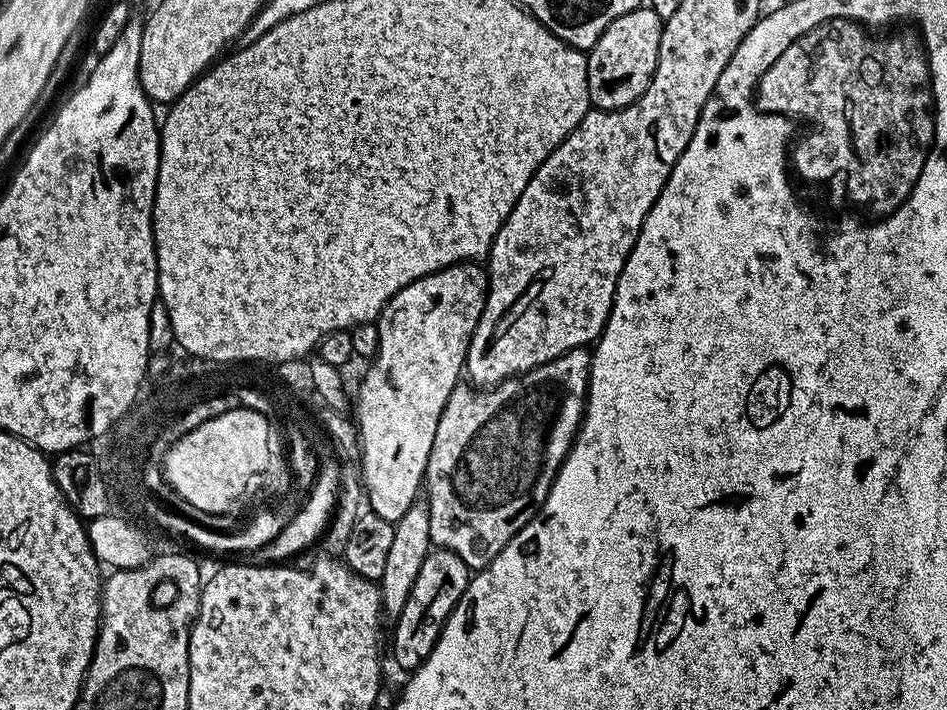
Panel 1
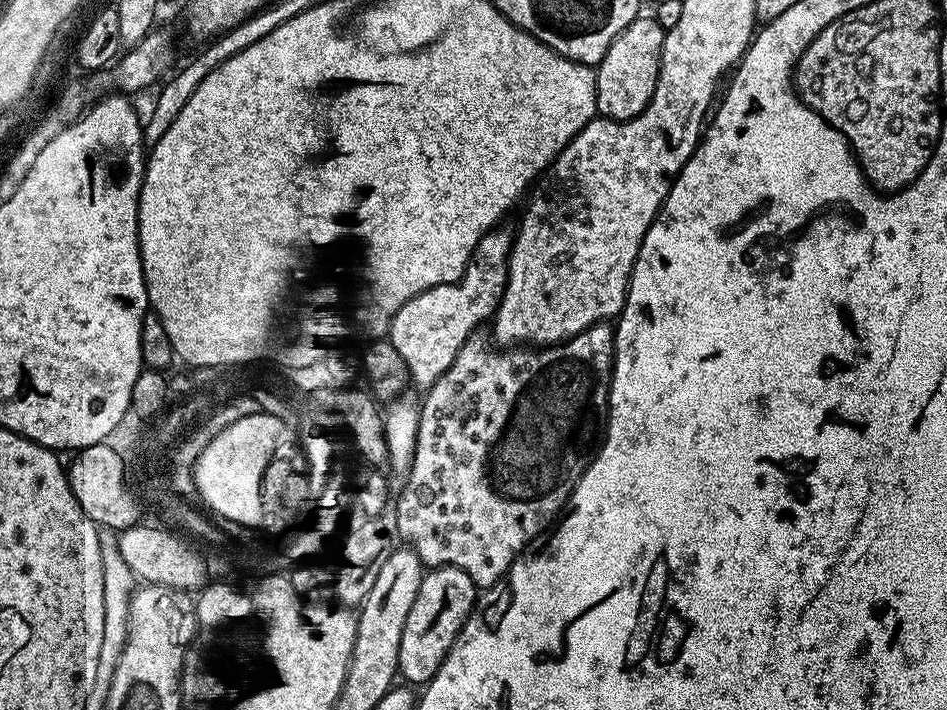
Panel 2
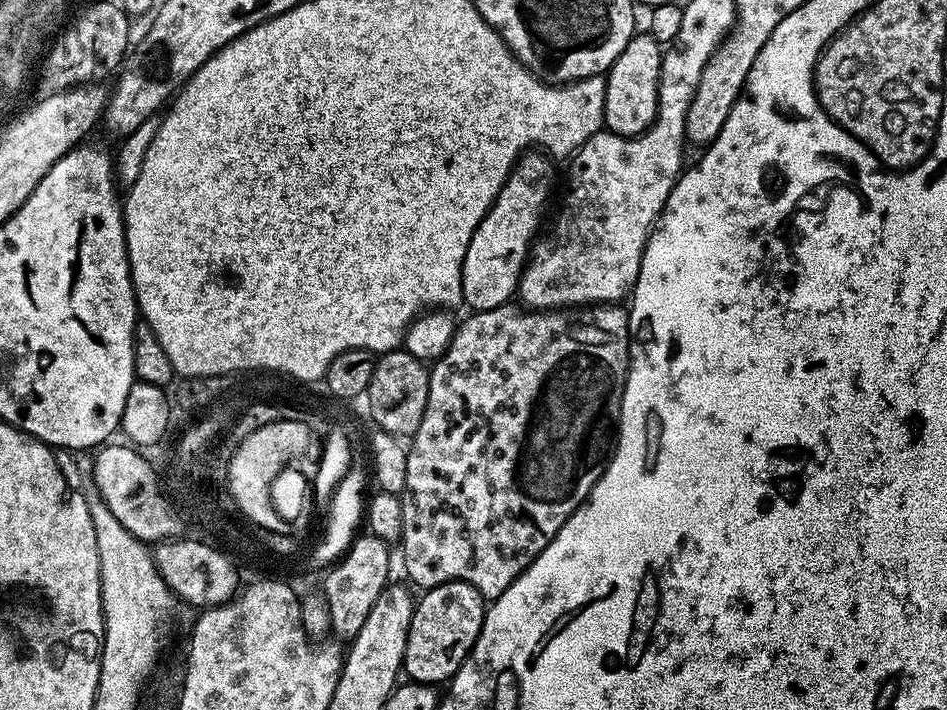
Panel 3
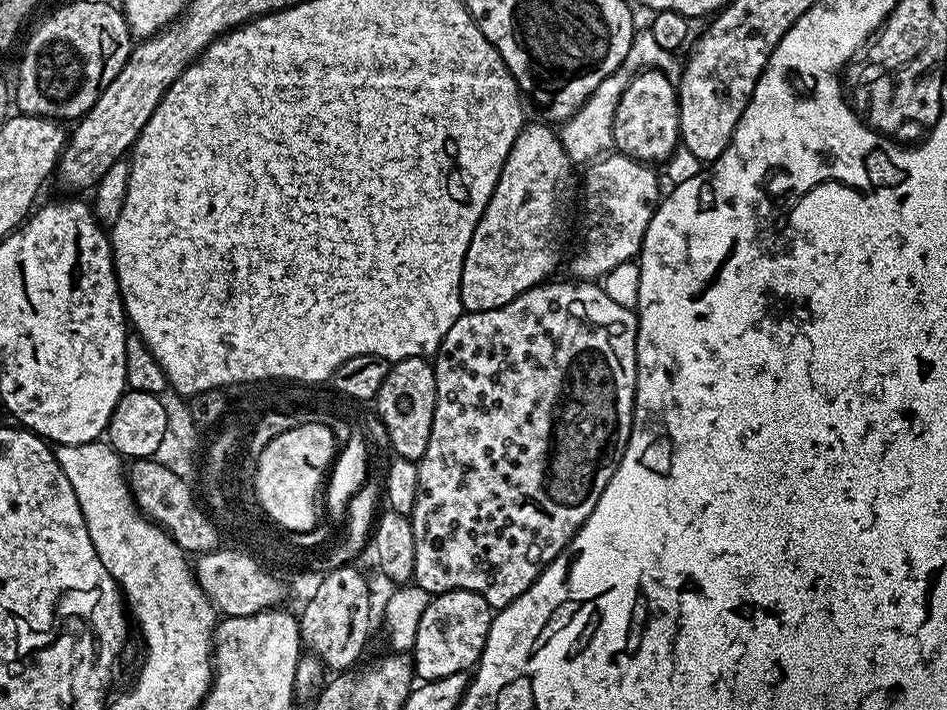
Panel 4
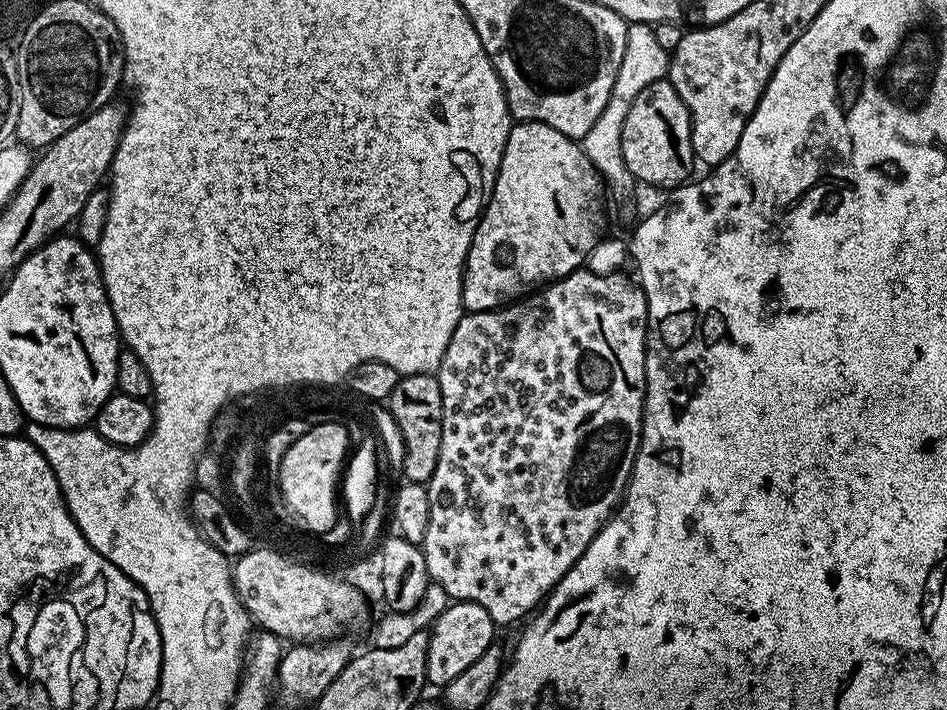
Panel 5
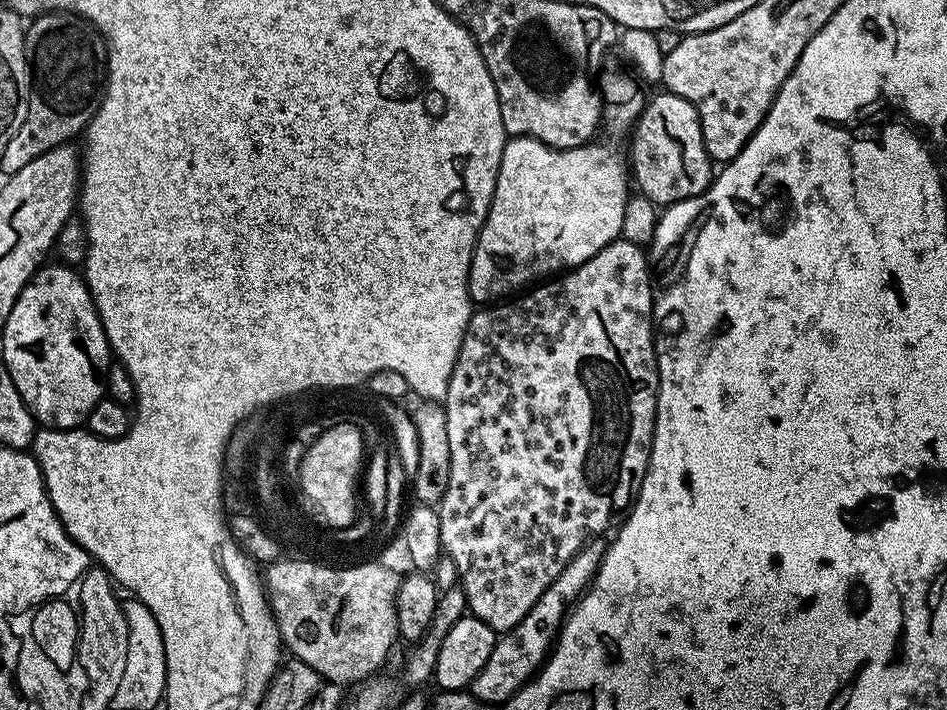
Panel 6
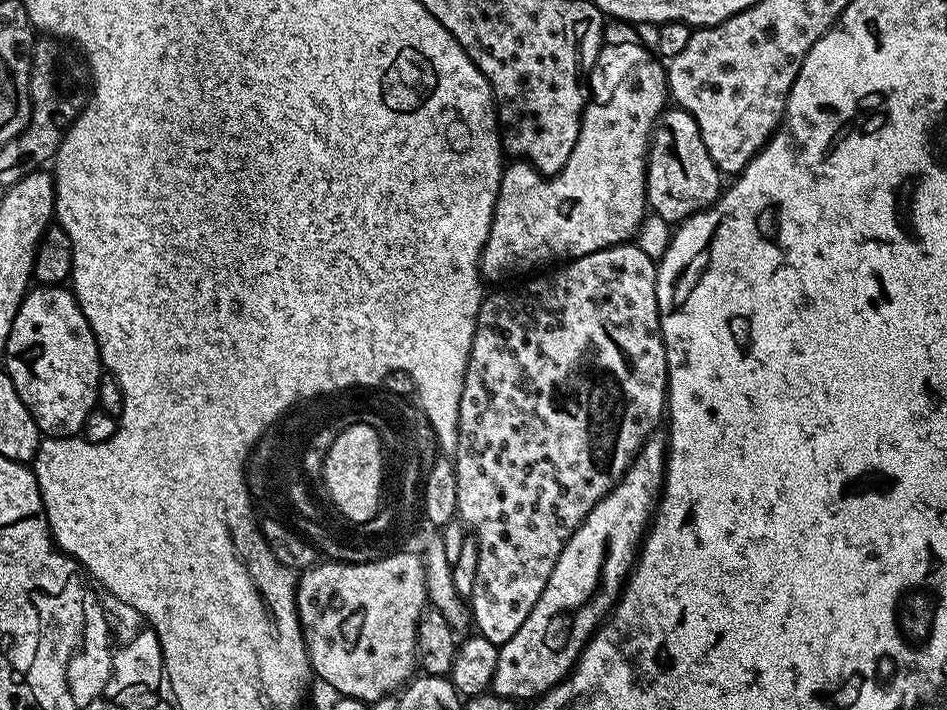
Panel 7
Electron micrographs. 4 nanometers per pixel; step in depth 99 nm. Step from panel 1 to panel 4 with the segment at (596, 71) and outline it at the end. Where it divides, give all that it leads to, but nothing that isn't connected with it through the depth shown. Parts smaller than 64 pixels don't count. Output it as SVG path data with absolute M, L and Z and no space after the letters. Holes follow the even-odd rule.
M655 70L636 73L630 86L626 86L626 94L622 94L622 102L618 102L618 110L614 110L612 142L619 155L640 160L649 166L659 165L659 160L666 159L675 148L678 148L680 144L680 101L677 85L669 73Z

